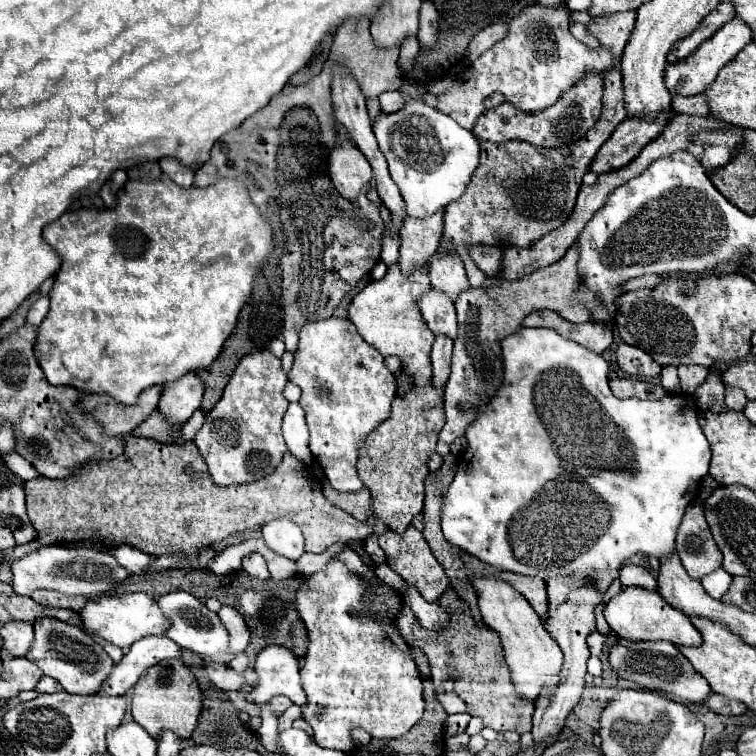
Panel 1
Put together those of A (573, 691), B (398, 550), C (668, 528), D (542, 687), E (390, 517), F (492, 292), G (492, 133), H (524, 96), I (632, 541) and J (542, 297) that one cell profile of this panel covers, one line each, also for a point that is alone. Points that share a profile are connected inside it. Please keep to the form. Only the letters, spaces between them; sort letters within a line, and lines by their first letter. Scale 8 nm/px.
A
B
C I
D
E
F J
G
H

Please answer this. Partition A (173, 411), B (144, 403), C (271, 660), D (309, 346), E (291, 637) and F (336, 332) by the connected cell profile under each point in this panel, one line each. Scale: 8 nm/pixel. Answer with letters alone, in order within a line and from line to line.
A
B
C
D F
E

